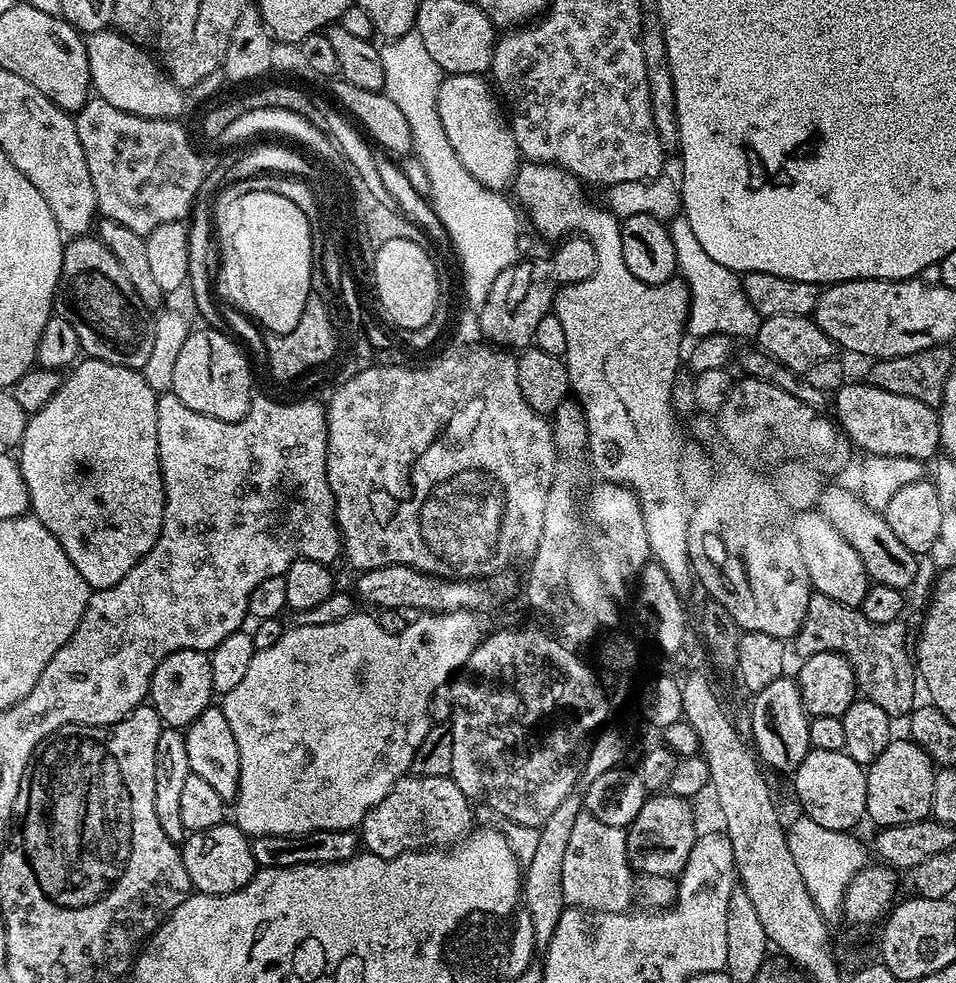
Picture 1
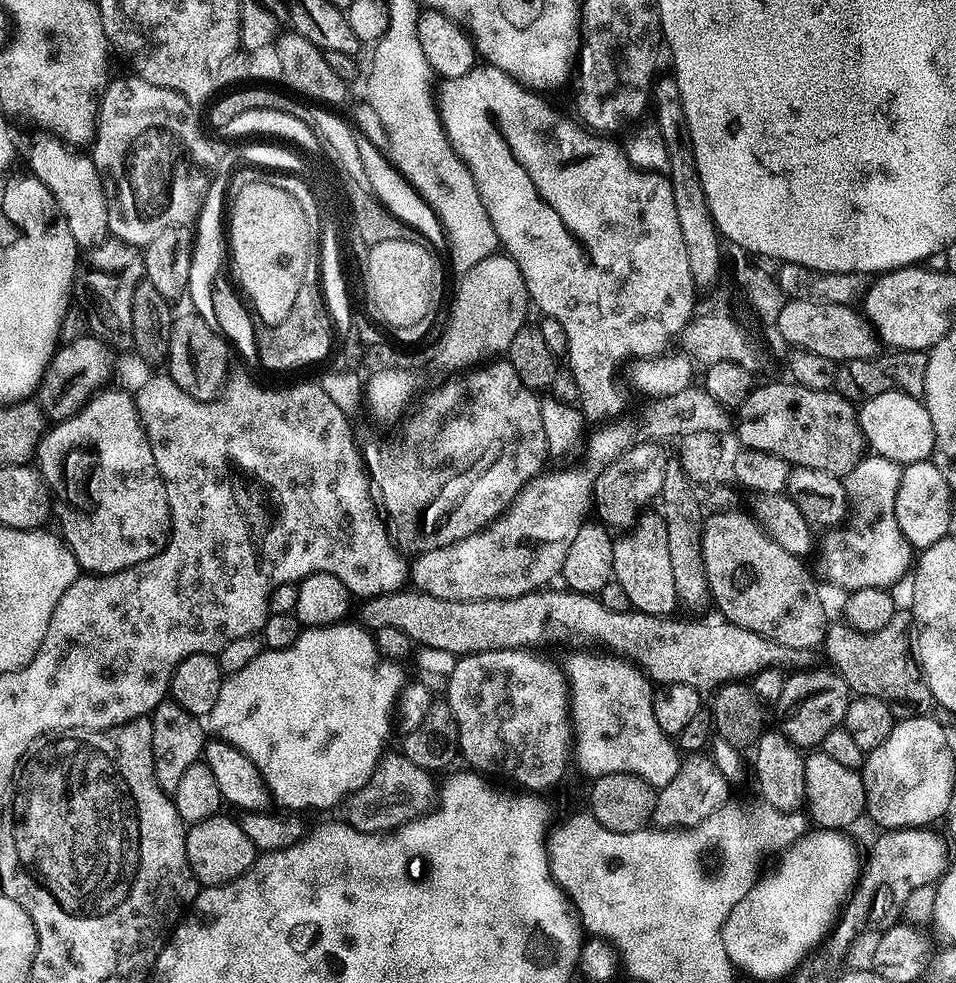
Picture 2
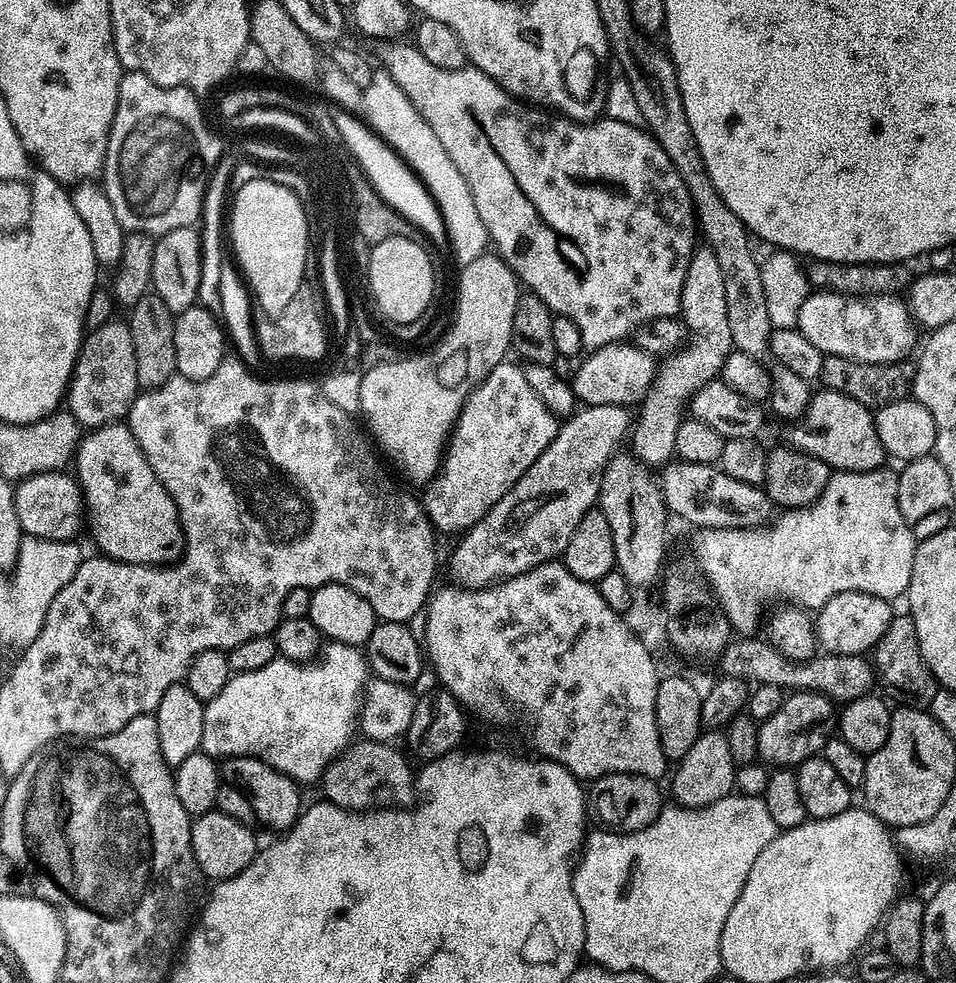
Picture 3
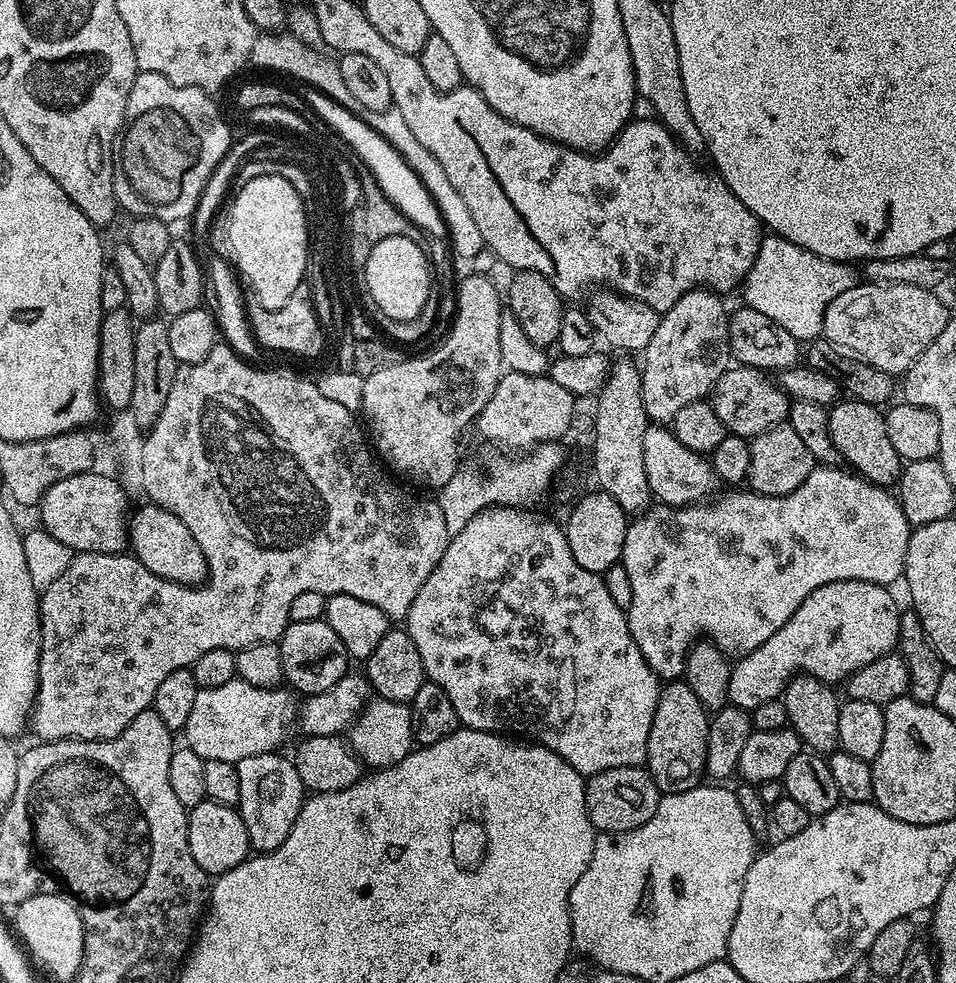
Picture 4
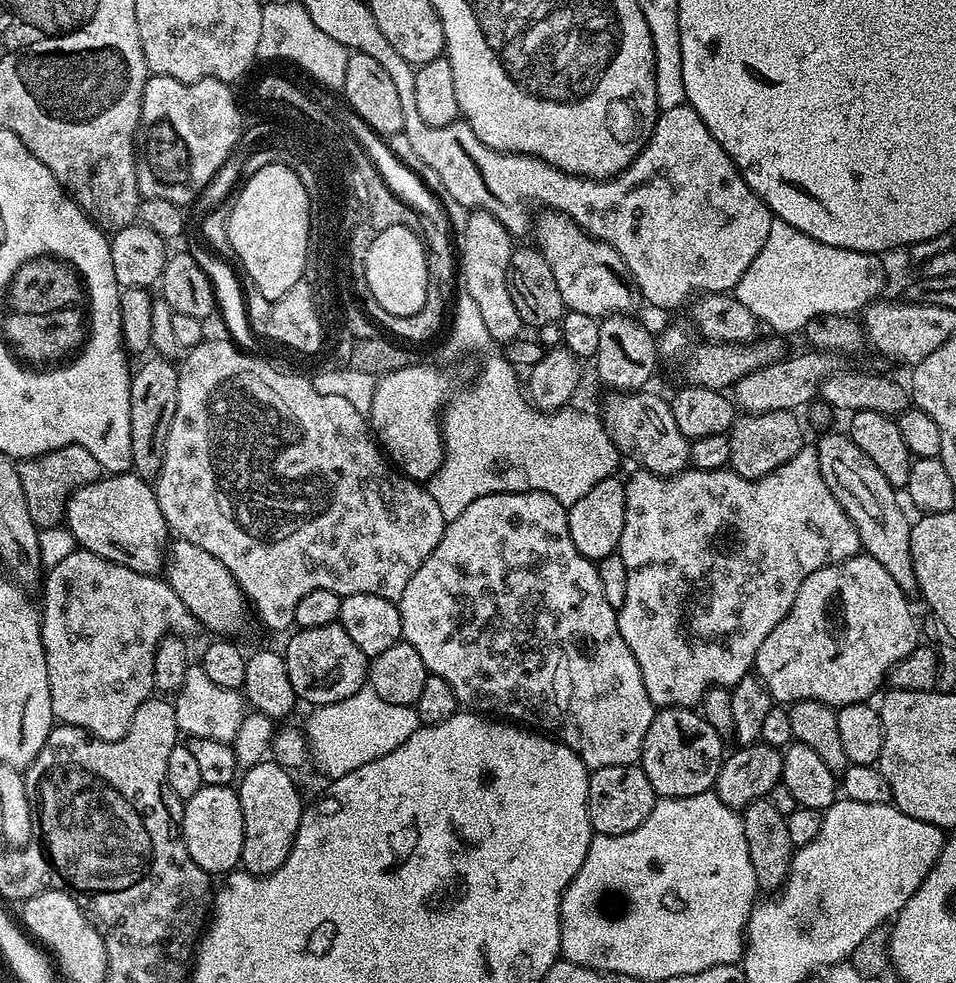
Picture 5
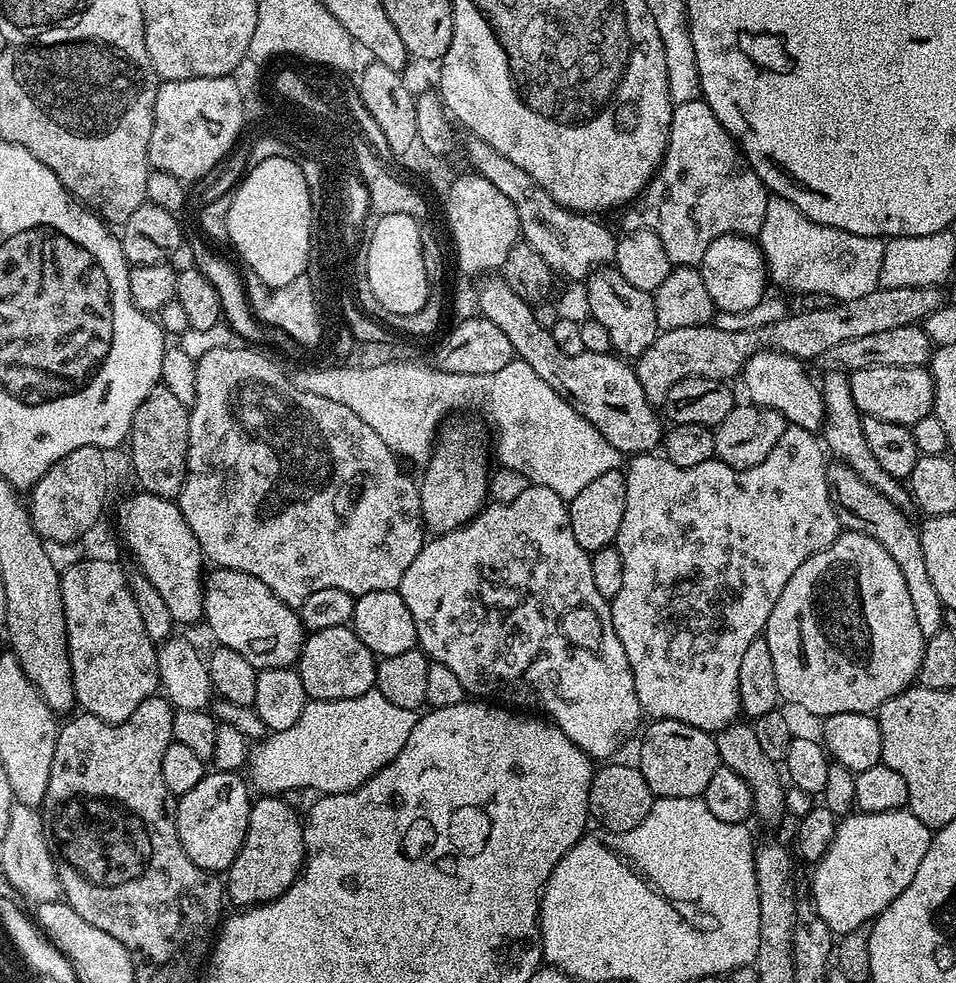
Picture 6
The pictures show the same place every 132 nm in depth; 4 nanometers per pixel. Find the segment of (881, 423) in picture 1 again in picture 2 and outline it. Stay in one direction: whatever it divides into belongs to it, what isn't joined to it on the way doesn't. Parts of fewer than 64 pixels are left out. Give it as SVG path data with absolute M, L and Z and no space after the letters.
M901 392L878 394L859 405L858 419L865 445L875 455L890 458L901 466L922 462L932 456L934 426L930 422L930 414L924 409L923 399Z

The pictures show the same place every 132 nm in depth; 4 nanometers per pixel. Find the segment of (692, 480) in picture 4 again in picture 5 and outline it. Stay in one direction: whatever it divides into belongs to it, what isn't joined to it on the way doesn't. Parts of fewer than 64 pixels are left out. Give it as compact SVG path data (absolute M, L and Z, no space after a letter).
M637 390L634 392L622 392L613 395L613 400L608 400L604 404L602 419L604 429L608 431L608 436L614 442L616 449L620 451L621 457L630 459L636 463L643 471L653 472L659 476L673 476L683 472L690 464L690 441L687 436L678 430L678 425L674 422L671 403L667 399L655 396L649 390Z

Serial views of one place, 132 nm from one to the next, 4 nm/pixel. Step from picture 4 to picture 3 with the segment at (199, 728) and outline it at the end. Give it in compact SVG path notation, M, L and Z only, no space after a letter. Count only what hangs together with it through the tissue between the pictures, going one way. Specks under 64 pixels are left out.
M335 642L325 643L315 662L301 662L298 660L277 658L266 662L266 666L262 666L258 670L235 673L228 679L226 686L222 686L221 692L214 694L214 698L210 698L205 703L204 721L202 722L202 742L200 743L201 749L206 755L213 758L257 756L258 759L266 762L274 770L278 770L282 774L286 774L291 780L296 781L297 785L305 786L304 784L312 783L315 785L333 760L353 743L354 737L352 735L355 734L356 736L358 732L361 703L365 698L365 685L369 679L370 669L365 653L357 645L337 644Z

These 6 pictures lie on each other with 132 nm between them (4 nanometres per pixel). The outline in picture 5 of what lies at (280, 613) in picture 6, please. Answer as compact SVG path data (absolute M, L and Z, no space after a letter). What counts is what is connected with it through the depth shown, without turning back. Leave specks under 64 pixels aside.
M173 539L166 548L166 579L168 584L182 598L186 610L194 614L197 625L209 628L212 634L232 634L244 623L250 620L250 605L244 591L238 586L236 579L210 554L210 550L202 550L195 539L188 540Z

